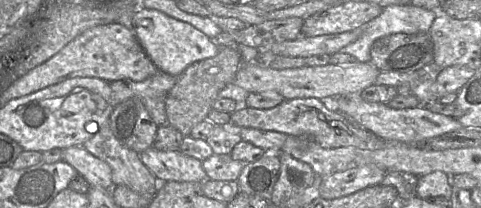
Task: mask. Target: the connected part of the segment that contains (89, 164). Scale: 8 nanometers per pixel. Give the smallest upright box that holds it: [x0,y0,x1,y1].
[62,146,112,189]

